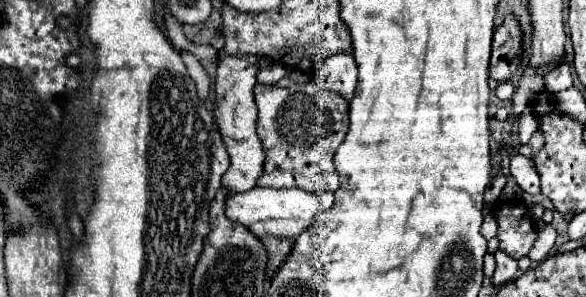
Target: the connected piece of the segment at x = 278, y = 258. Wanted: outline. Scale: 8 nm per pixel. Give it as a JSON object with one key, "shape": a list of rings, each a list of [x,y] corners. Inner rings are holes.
{"shape":[[[263,236],[263,244],[267,244],[267,250],[271,252],[271,272],[275,272],[275,268],[279,266],[279,262],[283,262],[287,258],[287,252],[291,250],[293,240],[273,240],[269,236]]]}

